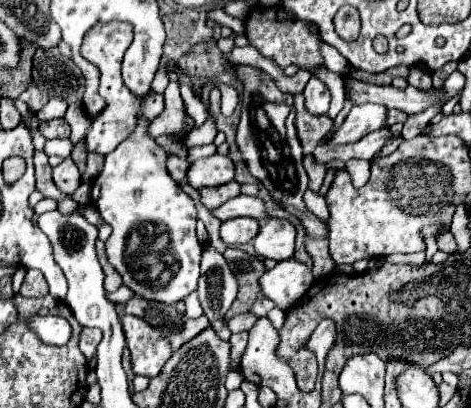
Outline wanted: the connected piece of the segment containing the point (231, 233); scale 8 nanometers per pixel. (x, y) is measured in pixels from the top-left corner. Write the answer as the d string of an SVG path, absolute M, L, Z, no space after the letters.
M236 217L232 221L224 221L220 227L220 237L228 245L250 243L260 229L260 221L248 217Z

